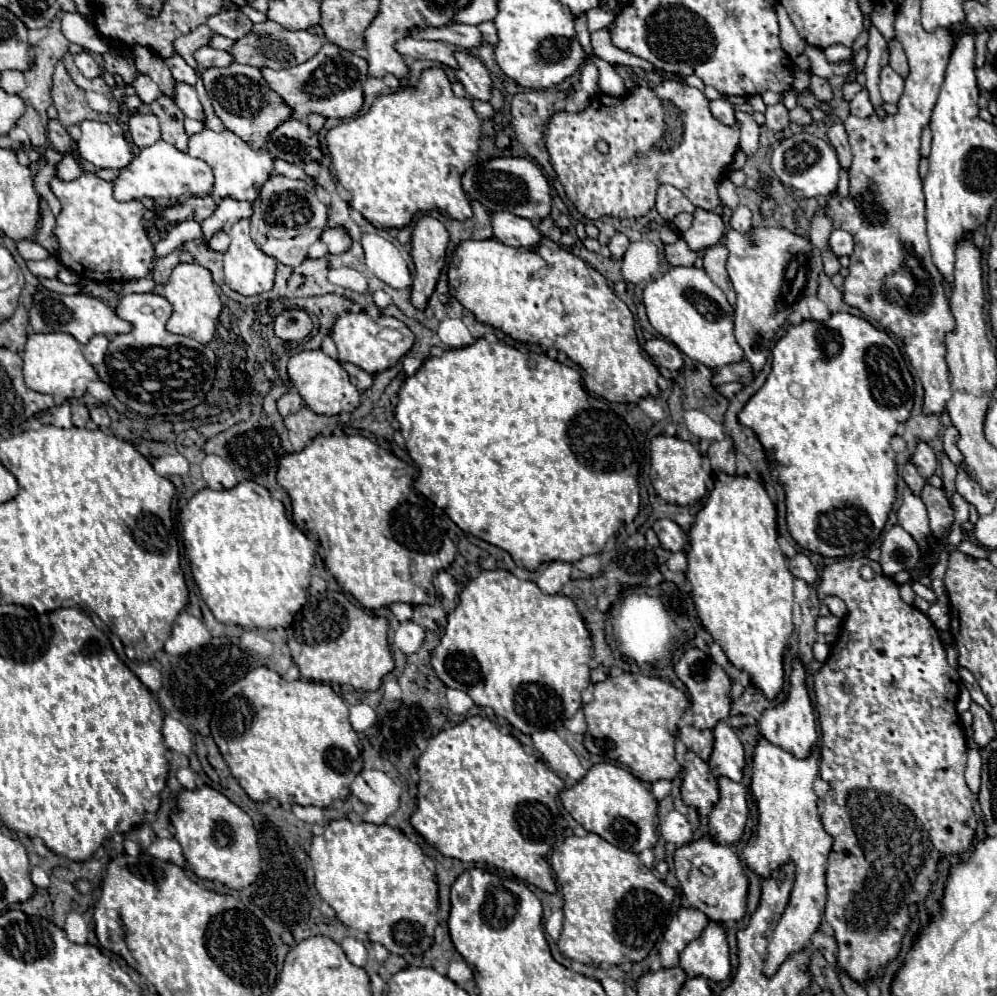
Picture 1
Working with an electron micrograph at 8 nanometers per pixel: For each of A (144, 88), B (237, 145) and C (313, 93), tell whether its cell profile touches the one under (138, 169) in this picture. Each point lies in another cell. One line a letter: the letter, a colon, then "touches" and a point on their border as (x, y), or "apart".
A: apart
B: touches (208, 166)
C: apart

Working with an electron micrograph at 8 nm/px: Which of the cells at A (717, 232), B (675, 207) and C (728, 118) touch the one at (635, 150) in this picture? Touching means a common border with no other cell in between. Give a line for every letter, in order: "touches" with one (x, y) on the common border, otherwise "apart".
A: touches (707, 209)
B: touches (678, 190)
C: touches (717, 118)

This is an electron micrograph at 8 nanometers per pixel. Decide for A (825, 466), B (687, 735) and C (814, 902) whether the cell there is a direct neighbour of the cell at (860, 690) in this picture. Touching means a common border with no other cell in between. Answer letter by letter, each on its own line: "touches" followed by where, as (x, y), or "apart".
A: touches (852, 556)
B: apart
C: touches (827, 858)

